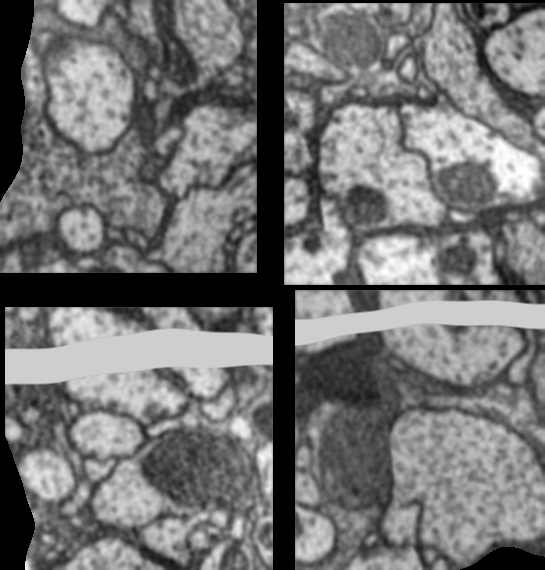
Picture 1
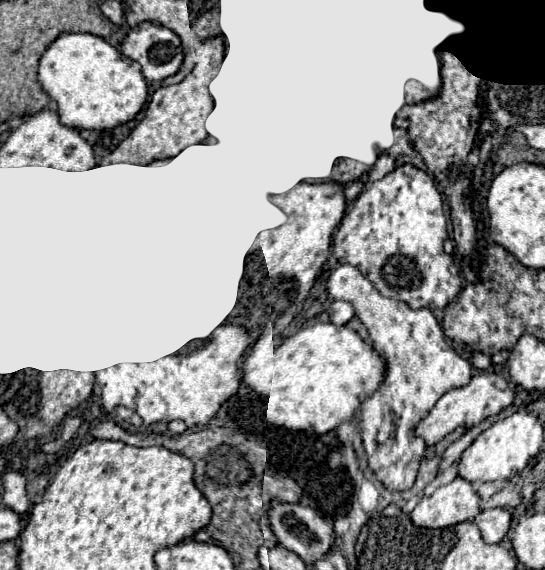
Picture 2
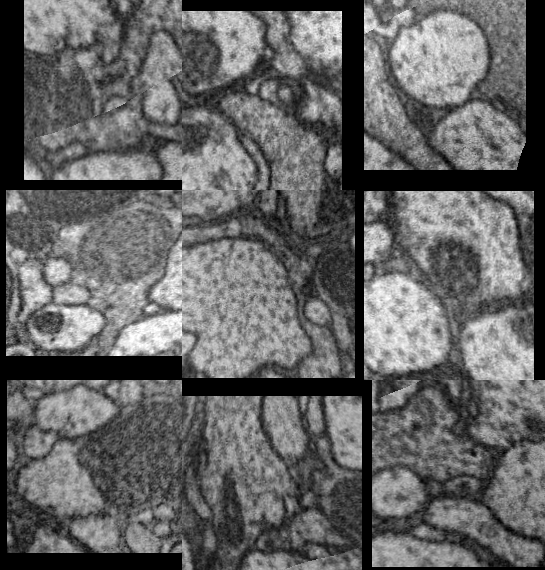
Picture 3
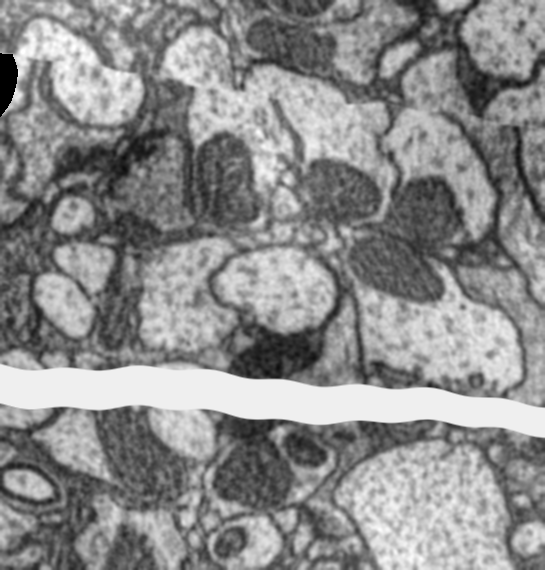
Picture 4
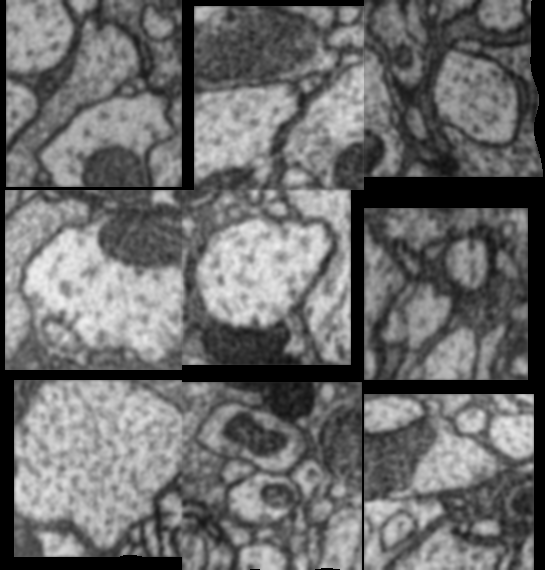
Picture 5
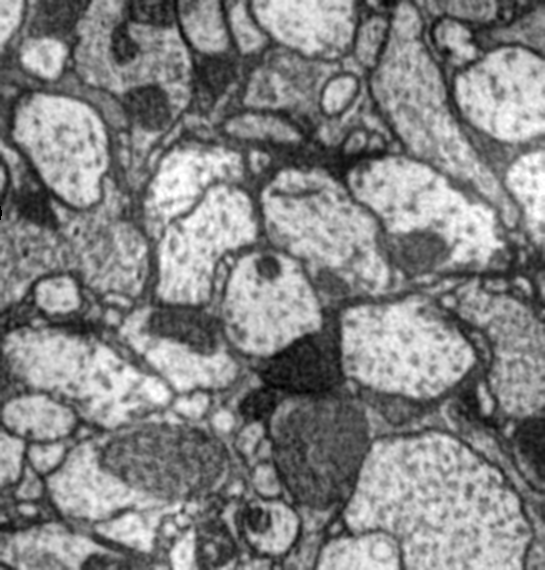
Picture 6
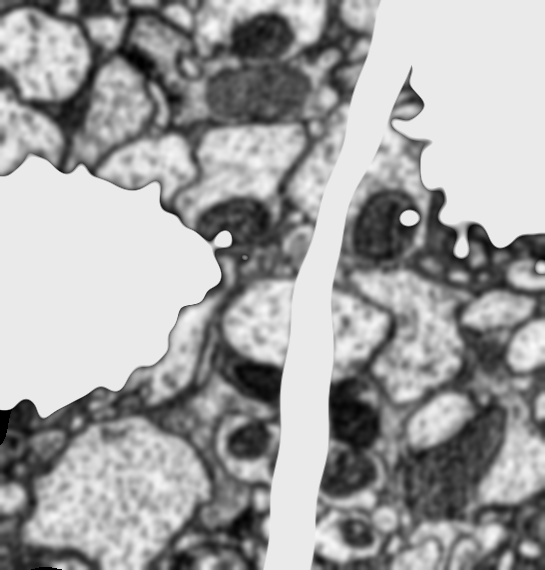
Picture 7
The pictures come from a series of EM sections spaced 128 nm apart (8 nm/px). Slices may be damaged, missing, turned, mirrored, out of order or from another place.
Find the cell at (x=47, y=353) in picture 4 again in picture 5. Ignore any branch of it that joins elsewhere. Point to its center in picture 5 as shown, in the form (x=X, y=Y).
(x=470, y=421)

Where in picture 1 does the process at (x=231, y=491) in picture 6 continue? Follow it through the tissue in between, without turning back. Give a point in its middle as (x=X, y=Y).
(x=237, y=528)

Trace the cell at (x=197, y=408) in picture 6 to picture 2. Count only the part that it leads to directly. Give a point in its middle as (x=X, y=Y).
(x=418, y=365)

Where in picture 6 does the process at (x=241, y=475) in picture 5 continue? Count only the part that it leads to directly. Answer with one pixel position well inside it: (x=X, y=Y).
(x=266, y=480)

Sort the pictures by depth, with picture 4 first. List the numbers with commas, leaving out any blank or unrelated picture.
4, 7, 5, 2, 3, 1, 6

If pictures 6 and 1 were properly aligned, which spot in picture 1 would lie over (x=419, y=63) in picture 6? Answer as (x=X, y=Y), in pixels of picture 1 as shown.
(x=457, y=31)

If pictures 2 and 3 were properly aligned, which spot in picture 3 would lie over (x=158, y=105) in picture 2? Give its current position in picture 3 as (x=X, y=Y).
(x=373, y=64)

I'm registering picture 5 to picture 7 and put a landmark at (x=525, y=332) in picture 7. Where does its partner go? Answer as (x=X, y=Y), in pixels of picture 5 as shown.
(x=450, y=348)

